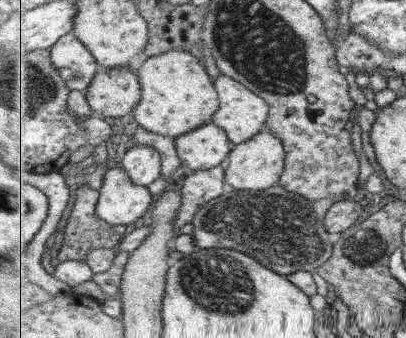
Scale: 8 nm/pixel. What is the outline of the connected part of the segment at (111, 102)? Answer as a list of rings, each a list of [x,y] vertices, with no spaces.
[[[130,66],[102,67],[85,91],[93,110],[111,118],[122,118],[134,112],[142,94],[137,70]]]

